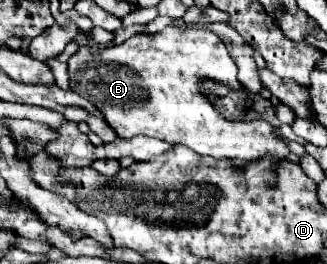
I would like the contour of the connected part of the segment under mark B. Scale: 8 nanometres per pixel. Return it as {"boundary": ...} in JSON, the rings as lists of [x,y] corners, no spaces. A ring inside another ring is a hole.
{"boundary":[[[169,26],[169,36],[135,34],[121,46],[97,50],[93,60],[71,58],[69,78],[71,90],[89,102],[95,102],[109,126],[121,138],[143,134],[169,144],[185,144],[199,156],[211,156],[213,160],[227,158],[235,168],[269,156],[273,164],[271,170],[275,172],[277,164],[289,156],[285,140],[271,124],[265,120],[227,120],[213,108],[213,102],[205,92],[201,92],[201,80],[213,80],[231,90],[243,90],[243,84],[237,80],[233,58],[225,50],[221,38],[213,32]]]}

